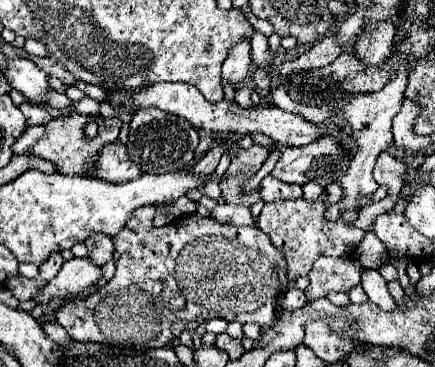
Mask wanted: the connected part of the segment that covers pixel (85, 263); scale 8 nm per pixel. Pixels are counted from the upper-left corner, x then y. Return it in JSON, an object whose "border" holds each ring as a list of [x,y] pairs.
{"border":[[[71,258],[63,262],[59,274],[49,280],[33,298],[37,304],[49,304],[55,298],[65,298],[73,292],[81,292],[101,278],[101,268],[89,258]]]}

